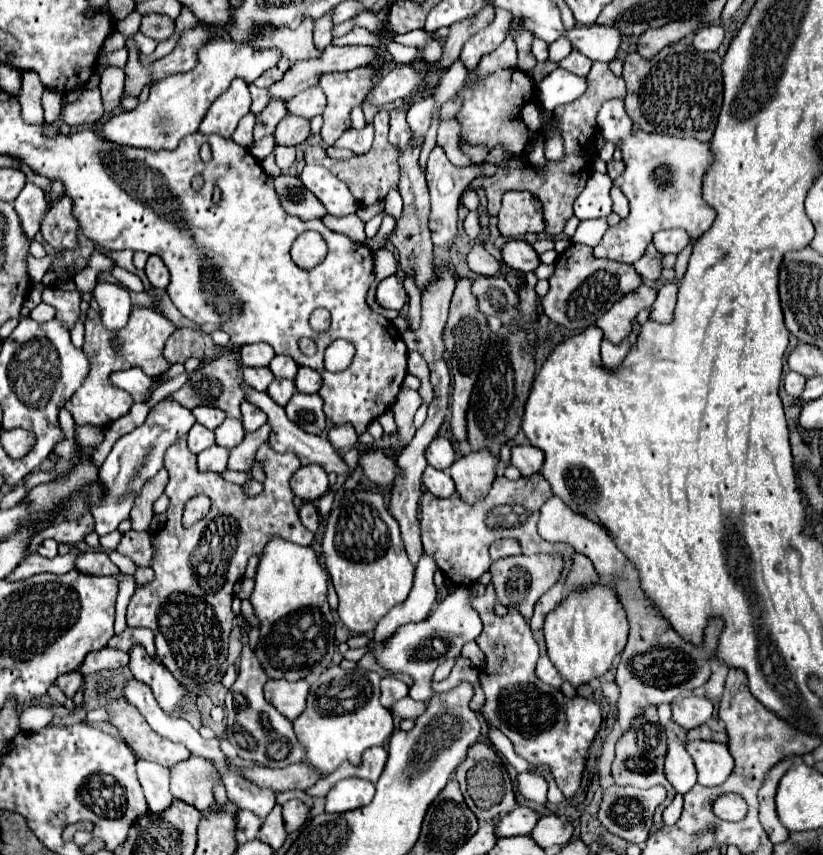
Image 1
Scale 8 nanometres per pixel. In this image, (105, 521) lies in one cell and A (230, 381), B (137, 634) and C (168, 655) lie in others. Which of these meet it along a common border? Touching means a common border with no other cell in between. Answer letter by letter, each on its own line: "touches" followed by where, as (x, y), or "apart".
A: touches (180, 403)
B: apart
C: touches (170, 447)

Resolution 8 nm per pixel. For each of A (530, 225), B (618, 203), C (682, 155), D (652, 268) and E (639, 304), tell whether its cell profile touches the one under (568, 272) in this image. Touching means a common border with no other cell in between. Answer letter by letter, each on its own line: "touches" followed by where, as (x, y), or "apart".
A: apart
B: apart
C: touches (610, 259)
D: touches (637, 272)
E: touches (616, 301)

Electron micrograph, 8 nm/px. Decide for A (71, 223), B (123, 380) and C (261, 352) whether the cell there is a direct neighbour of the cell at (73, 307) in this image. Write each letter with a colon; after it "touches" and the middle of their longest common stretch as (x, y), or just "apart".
A: apart
B: apart
C: apart

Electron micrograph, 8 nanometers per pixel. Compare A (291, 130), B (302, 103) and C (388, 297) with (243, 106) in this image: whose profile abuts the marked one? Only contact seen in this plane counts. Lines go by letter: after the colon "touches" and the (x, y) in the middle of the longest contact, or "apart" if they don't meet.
A: apart
B: apart
C: apart

